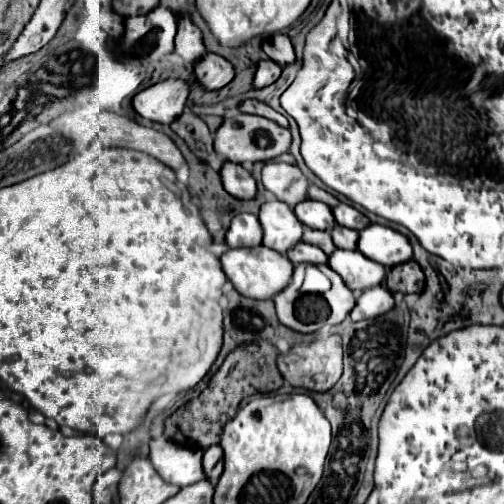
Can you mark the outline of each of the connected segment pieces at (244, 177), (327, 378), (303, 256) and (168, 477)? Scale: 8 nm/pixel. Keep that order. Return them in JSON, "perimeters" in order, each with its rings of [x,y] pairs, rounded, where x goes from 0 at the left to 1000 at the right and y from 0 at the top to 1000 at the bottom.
{"perimeters":[[[[444,323],[444,331],[437,335],[440,347],[440,363],[444,375],[480,399],[496,399],[508,391],[508,359],[500,355],[500,347],[468,323]]],[[[659,665],[647,677],[619,677],[615,685],[583,685],[571,700],[552,704],[552,736],[579,768],[603,768],[615,776],[651,776],[679,744],[679,681],[675,665]]],[[[591,482],[587,490],[579,490],[571,502],[571,514],[591,526],[591,522],[619,522],[619,526],[631,526],[631,522],[647,522],[651,518],[651,506],[627,490],[627,486],[611,486],[611,482]]],[[[329,871],[298,875],[298,915],[329,958],[369,966],[409,950],[401,935],[401,891],[361,887]]]]}

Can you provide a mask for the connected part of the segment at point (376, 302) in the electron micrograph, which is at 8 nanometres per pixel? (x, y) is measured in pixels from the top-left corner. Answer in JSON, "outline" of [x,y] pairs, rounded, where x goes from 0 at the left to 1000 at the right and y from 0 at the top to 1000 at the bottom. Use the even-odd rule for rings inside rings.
{"outline":[[[762,562],[734,569],[714,581],[706,593],[702,613],[694,617],[698,637],[718,637],[718,633],[742,633],[746,625],[758,625],[762,617],[774,617],[782,609],[782,585],[762,569]]]}

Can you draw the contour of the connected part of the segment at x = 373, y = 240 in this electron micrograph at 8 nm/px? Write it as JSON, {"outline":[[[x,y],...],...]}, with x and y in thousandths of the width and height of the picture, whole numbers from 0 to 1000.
{"outline":[[[730,446],[714,458],[710,498],[762,530],[782,530],[786,522],[802,522],[802,514],[817,514],[813,478],[762,446]]]}

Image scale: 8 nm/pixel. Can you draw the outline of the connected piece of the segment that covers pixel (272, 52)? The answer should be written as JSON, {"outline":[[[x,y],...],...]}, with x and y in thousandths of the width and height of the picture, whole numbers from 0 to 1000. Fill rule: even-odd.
{"outline":[[[552,65],[552,69],[540,69],[540,73],[524,77],[520,97],[524,97],[524,105],[528,105],[544,125],[552,125],[552,129],[560,129],[560,133],[587,121],[587,113],[583,113],[583,93],[579,93],[571,69]]]}

